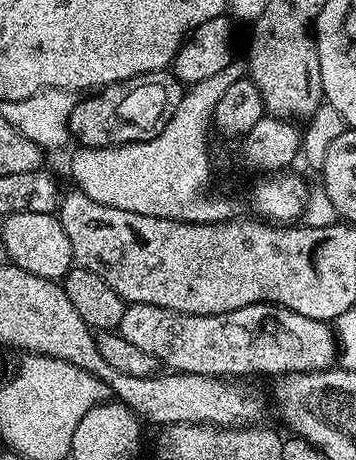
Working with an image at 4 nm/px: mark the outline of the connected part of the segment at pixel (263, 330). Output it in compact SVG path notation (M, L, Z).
M129 303L122 313L118 334L126 337L138 349L150 353L173 372L236 377L232 375L272 375L279 377L299 371L327 371L337 362L338 340L335 330L328 323L302 317L281 307L278 303L255 303L217 315L191 315L181 311L162 309L158 305Z

